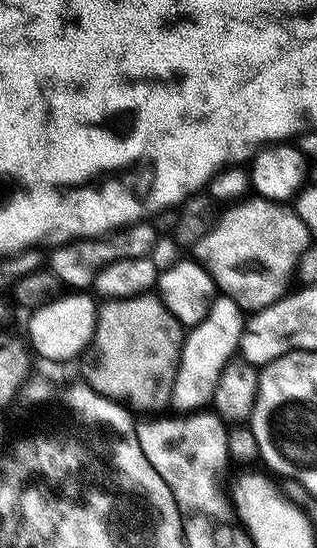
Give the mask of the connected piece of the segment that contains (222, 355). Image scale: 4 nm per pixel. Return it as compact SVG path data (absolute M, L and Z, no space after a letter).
M218 295L211 310L207 310L207 318L186 331L171 401L178 413L188 414L212 405L215 385L219 382L219 374L223 374L223 366L238 355L246 319L246 313L230 296Z

